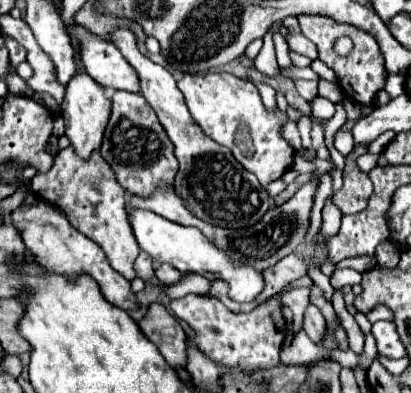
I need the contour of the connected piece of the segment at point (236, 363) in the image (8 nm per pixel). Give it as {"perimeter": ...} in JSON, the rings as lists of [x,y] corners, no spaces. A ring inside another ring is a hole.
{"perimeter":[[[185,295],[171,301],[171,313],[191,327],[193,335],[189,345],[201,349],[213,363],[223,367],[241,367],[243,371],[257,371],[279,365],[279,351],[285,339],[285,319],[277,297],[279,295],[271,297],[251,313],[233,313],[219,299],[207,295]]]}

